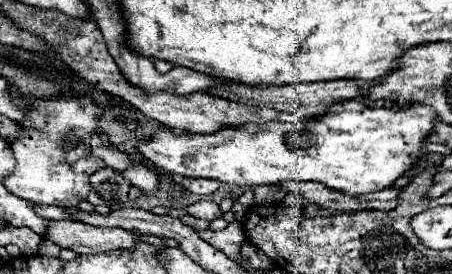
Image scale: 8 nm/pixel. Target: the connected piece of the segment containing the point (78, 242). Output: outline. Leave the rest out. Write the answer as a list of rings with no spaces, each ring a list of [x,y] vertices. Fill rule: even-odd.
[[[60,220],[50,224],[48,240],[56,242],[60,248],[76,250],[78,254],[94,254],[116,248],[134,250],[140,240],[140,234],[118,226],[108,228],[108,226],[90,226],[84,222]]]

